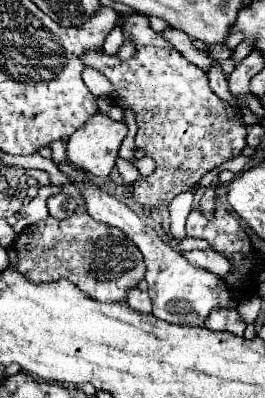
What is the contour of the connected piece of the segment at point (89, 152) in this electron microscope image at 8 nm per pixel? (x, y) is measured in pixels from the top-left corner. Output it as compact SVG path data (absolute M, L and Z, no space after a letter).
M98 111L96 115L92 115L68 141L68 161L78 167L78 169L84 169L96 177L108 177L116 165L116 159L118 159L118 149L124 141L128 133L128 127L126 123L120 123L120 121L114 121L110 119L106 113Z

